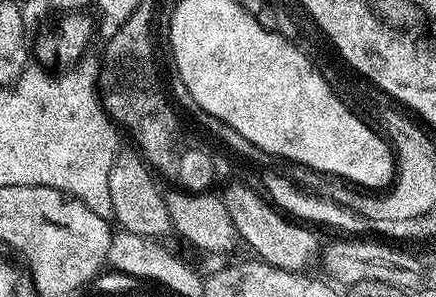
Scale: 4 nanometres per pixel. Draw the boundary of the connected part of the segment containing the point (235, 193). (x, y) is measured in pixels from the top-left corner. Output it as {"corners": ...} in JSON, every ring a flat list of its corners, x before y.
{"corners":[[239,182,231,185,225,192,222,191,221,197,227,208,227,214,231,217,232,225,235,226,238,239,257,255,254,257,260,258,266,264,288,272,308,269,305,267,313,256,313,247,317,244,316,238,311,231,305,229,308,227,288,220,259,192,258,194,251,187]]}

